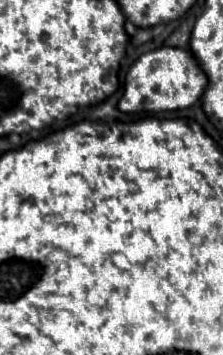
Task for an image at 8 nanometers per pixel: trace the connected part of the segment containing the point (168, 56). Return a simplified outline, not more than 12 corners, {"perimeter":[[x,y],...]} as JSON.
{"perimeter":[[163,46],[127,72],[123,112],[193,106],[207,74],[189,50]]}

